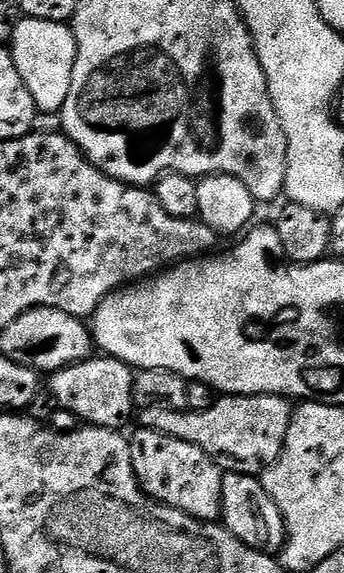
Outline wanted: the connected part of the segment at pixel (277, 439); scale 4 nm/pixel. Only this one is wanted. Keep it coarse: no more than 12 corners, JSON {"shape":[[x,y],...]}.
{"shape":[[217,396],[205,409],[140,409],[139,424],[194,443],[224,473],[280,458],[293,402]]}

